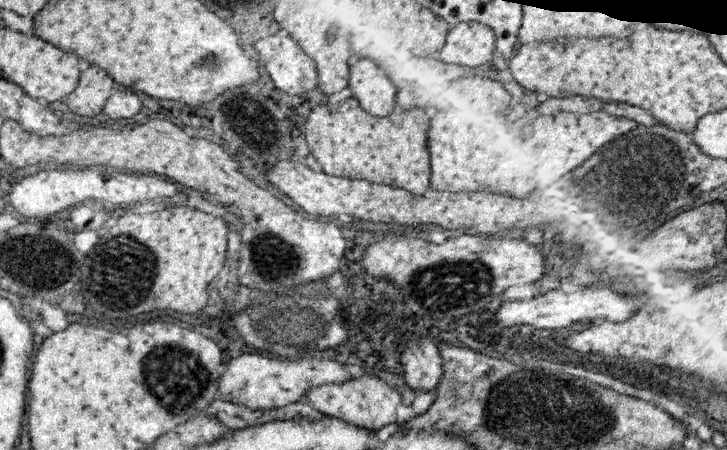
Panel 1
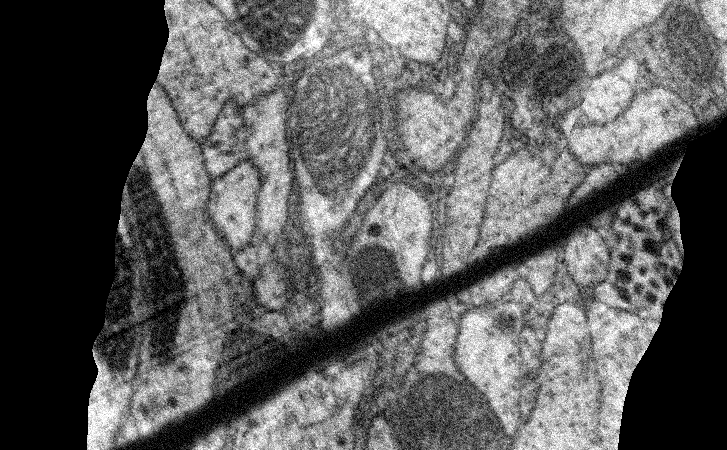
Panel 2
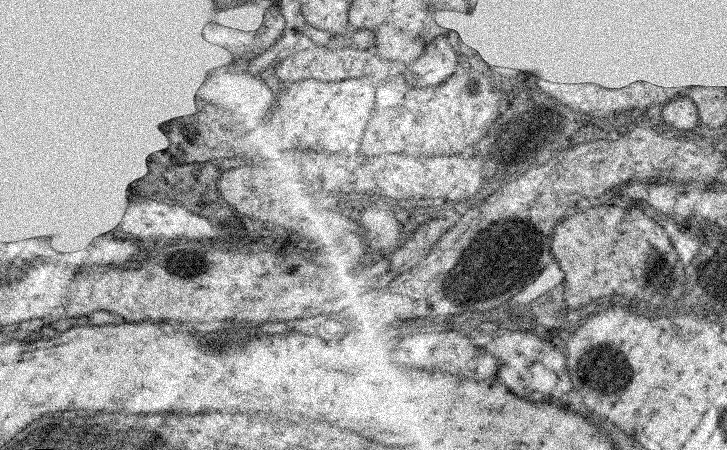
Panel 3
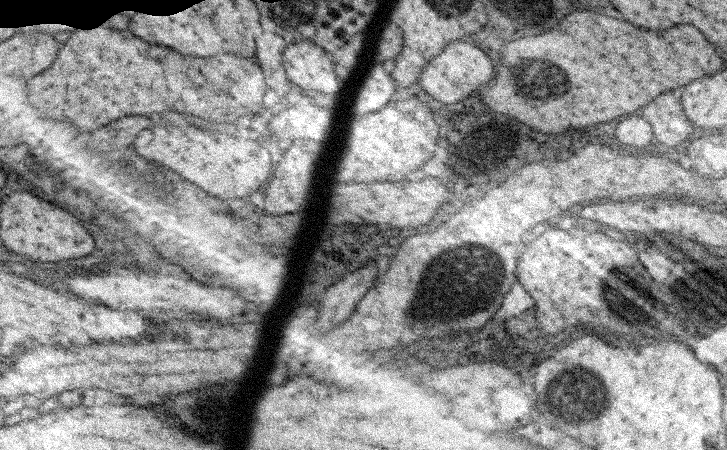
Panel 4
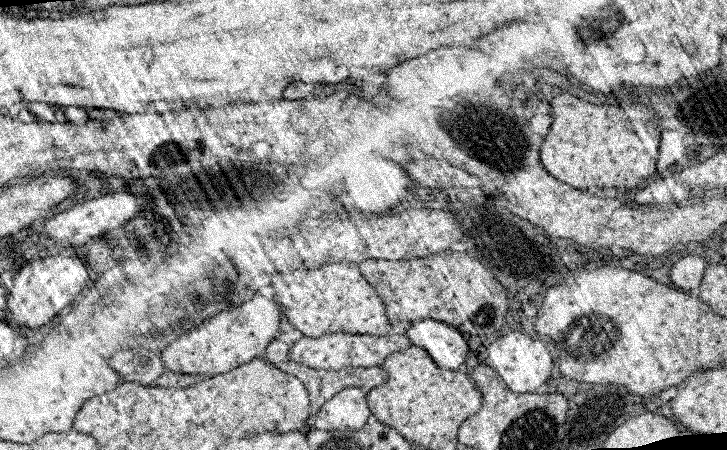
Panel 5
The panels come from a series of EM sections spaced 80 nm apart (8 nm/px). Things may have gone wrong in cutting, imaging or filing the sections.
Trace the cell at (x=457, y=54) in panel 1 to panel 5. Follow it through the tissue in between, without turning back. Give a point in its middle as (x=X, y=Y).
(x=347, y=410)

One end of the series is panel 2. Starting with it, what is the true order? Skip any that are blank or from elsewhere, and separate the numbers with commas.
2, 1, 4, 3, 5

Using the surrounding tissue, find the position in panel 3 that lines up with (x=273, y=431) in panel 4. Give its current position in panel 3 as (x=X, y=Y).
(x=330, y=392)

